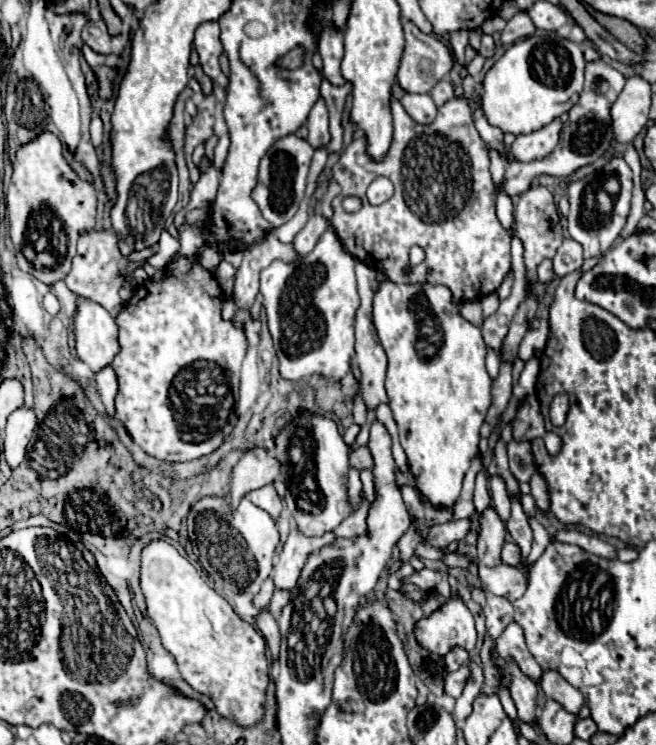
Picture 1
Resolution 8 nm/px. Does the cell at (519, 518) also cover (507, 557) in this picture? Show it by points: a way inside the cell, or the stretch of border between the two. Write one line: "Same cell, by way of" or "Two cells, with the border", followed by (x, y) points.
Two cells, with the border (510, 539), (513, 539), (521, 549), (521, 563), (519, 564), (519, 566)

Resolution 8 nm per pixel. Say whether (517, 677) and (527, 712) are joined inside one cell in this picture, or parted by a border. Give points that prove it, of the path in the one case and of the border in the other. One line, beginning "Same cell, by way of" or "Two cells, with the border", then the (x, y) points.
Same cell, by way of (527, 708)

